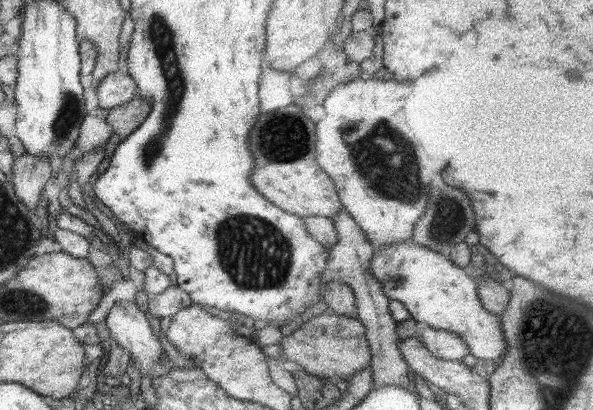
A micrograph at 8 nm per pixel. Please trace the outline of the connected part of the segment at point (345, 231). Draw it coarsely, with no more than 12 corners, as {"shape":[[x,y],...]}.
{"shape":[[342,207],[322,282],[356,296],[372,354],[372,384],[410,386],[374,247]]}

